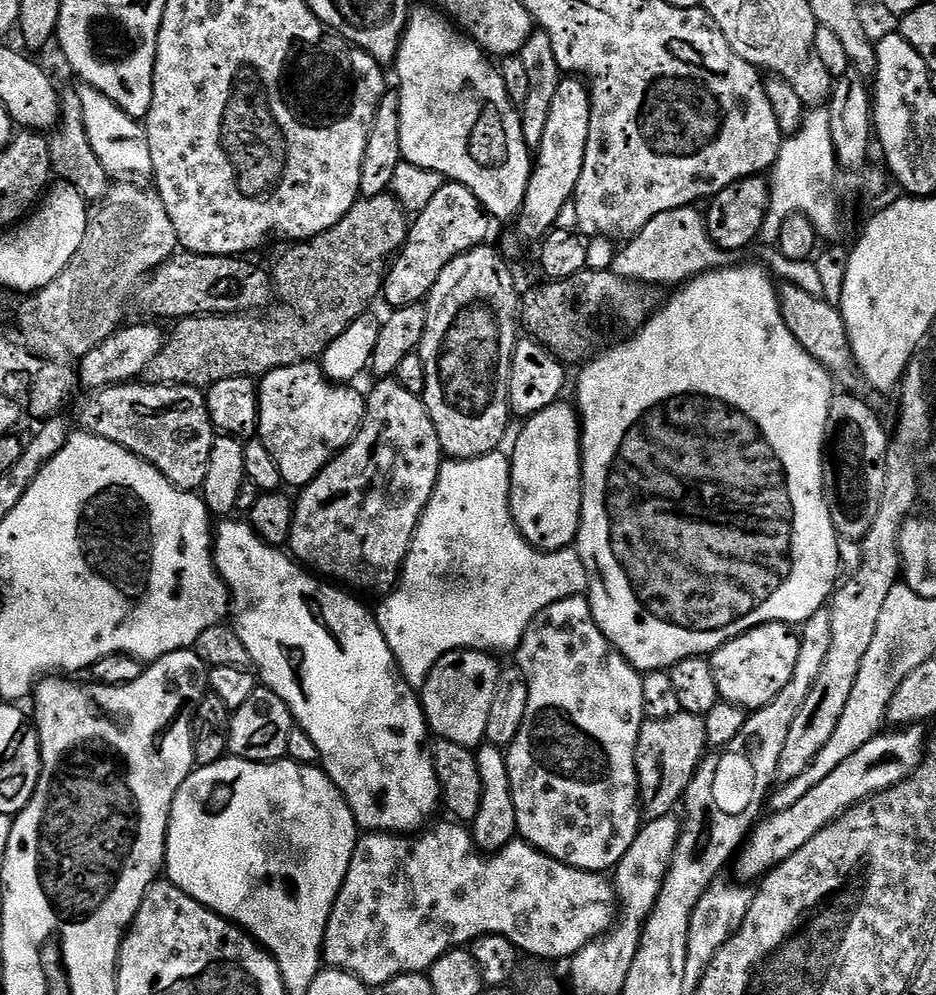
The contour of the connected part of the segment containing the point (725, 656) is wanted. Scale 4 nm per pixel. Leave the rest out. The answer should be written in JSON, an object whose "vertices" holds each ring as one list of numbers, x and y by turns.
{"vertices":[[763,624,728,640,710,656,721,701,745,710,755,710,774,702,774,698,782,694,786,682,794,678,799,649,799,635,786,624]]}

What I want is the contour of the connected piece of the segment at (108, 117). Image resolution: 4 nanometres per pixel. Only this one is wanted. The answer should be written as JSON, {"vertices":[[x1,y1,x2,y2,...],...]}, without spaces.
{"vertices":[[84,86,78,95,82,102,82,118,86,122,86,138,90,138,90,146,94,146,94,154,98,154,98,162,102,162,109,177,120,182,151,181,150,142,145,125,123,112,98,90]]}

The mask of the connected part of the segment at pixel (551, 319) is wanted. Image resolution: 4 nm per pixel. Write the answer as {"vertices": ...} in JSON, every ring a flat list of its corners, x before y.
{"vertices":[[585,270,574,274,574,278,544,282,529,296,527,293,522,300,522,324,528,327,527,335,531,339,549,348,565,365,579,365,593,355,592,343,596,340,596,332,592,323,603,308,613,312,626,327,632,328,628,330,636,330,647,324,648,317,657,311,656,292,655,287,624,280,611,270]]}

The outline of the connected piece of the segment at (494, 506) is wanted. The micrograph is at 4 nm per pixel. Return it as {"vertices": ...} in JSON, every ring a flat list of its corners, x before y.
{"vertices":[[494,451,482,458,473,460,445,459,440,466,440,473,436,479,436,489,422,514,422,518,416,527,416,533,412,539,412,549,404,560,404,570,400,573,399,581,395,588,379,601,380,609,375,609,374,615,386,642,390,646,392,656,396,659,396,667,400,669,404,681,412,688,423,689,430,670,442,657,451,652,463,652,471,650,474,652,500,652,515,653,520,647,522,638,534,622,534,618,546,606,554,606,554,602,562,602,571,596,584,596,588,590,588,567,582,562,579,551,575,547,564,548,561,552,539,552,530,542,526,542,524,535,518,530,518,526,512,517,510,510,510,482,512,481,512,465,509,457,503,456,500,452]]}

